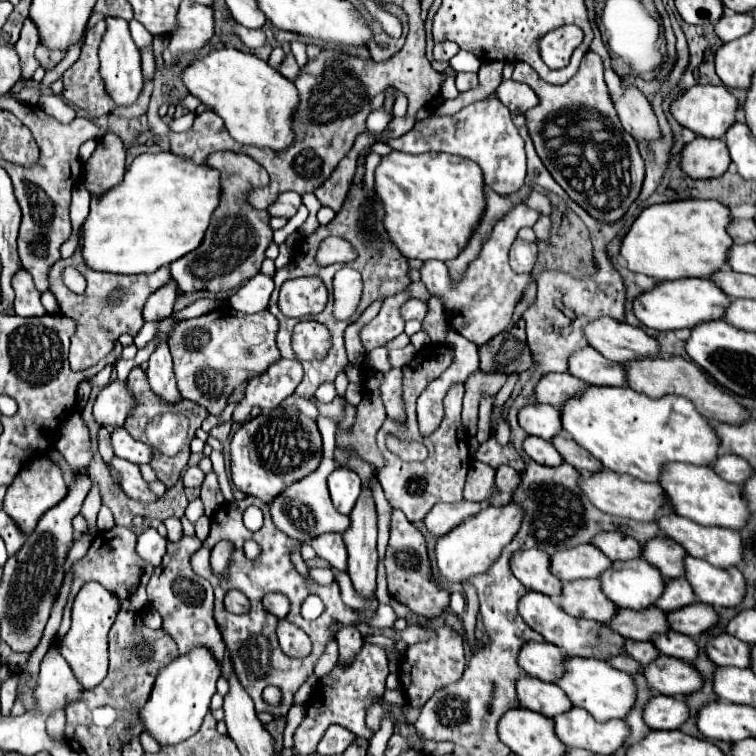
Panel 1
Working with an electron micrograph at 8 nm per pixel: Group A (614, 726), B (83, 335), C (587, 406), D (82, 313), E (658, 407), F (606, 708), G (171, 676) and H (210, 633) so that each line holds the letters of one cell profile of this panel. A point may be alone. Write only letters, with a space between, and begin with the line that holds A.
A
B D
C E
F
G
H

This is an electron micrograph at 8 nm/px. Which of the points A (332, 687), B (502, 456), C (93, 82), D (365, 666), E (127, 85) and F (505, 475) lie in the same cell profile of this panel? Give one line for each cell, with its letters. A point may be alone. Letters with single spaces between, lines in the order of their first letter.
A D
B
C
E
F

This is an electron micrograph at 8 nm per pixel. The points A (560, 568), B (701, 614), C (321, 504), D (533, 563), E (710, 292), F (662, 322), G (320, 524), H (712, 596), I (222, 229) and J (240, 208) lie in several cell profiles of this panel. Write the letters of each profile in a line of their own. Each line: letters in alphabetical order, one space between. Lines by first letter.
A
B
C G
D
E F
H
I J

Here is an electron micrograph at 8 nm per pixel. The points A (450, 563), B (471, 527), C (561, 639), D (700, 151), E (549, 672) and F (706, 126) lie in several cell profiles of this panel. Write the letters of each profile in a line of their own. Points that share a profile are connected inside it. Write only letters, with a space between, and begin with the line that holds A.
A B
C
D
E
F

